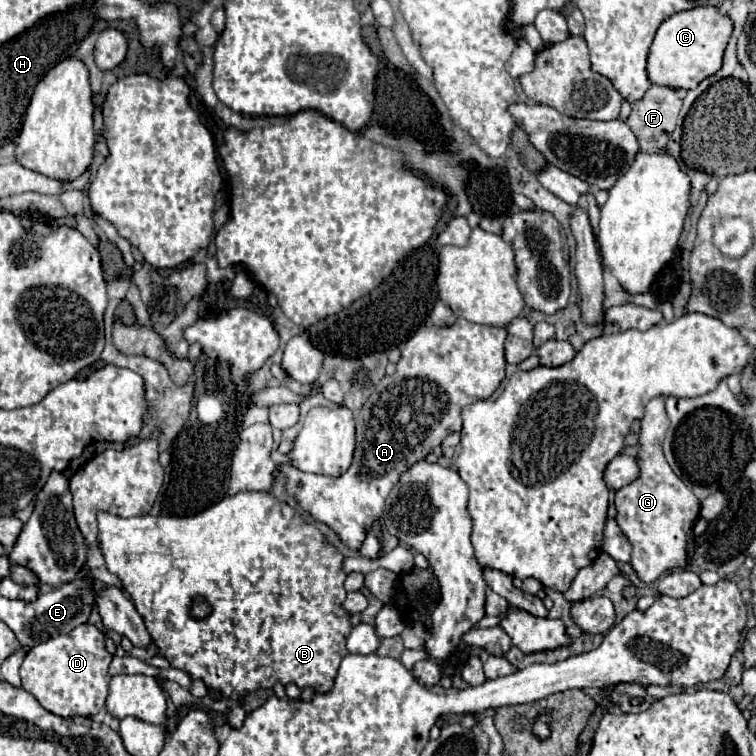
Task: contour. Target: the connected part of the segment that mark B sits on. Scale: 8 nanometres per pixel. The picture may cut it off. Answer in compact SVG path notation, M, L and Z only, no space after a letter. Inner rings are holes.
M238 492L234 496L226 496L224 500L220 500L220 504L214 504L212 508L196 516L150 516L146 514L146 516L136 516L136 518L120 518L114 514L100 512L98 514L98 538L100 538L100 550L106 560L106 568L122 580L124 590L128 590L136 610L144 618L148 634L152 636L160 654L170 662L172 668L188 672L190 680L202 680L206 688L216 690L230 700L240 700L242 696L250 692L272 688L276 682L280 682L282 686L296 684L298 688L312 688L316 694L324 694L332 690L336 670L342 658L348 654L346 650L348 632L352 632L350 612L344 612L342 608L342 602L346 598L346 590L344 590L346 572L342 570L344 554L314 524L304 522L304 518L292 506L288 506L286 502L280 502L274 494ZM192 596L204 596L210 602L212 614L208 618L204 620L190 618L188 608L190 608Z

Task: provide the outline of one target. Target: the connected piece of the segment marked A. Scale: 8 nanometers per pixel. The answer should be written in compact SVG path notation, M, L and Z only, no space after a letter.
M458 318L448 328L422 326L402 348L392 376L384 376L364 404L356 420L356 454L348 472L338 478L300 472L280 466L288 478L288 494L296 496L304 510L328 524L340 540L358 550L372 522L382 516L384 500L398 482L400 472L424 460L450 432L458 432L462 410L476 400L486 400L504 380L506 328L492 328Z

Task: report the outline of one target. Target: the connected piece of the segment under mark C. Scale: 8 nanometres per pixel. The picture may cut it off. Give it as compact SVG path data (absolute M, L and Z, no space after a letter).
M700 6L670 16L660 24L650 46L648 78L652 80L652 84L668 88L696 88L704 78L716 74L722 68L722 56L732 28L734 22L730 20L730 16L720 14L716 6Z

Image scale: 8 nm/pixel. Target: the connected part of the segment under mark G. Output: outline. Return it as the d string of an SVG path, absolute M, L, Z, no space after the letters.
M664 396L648 402L640 430L640 478L616 492L616 522L632 544L632 568L646 584L656 582L662 574L686 566L686 536L700 516L700 500L672 472L664 454L662 440L668 432L668 414Z

